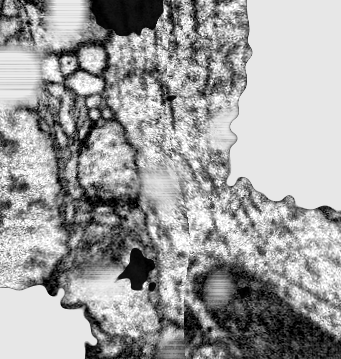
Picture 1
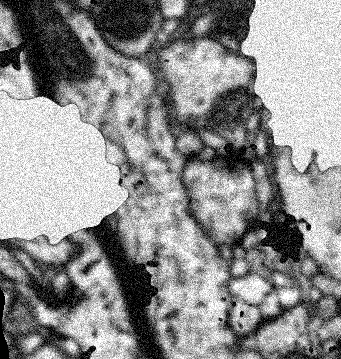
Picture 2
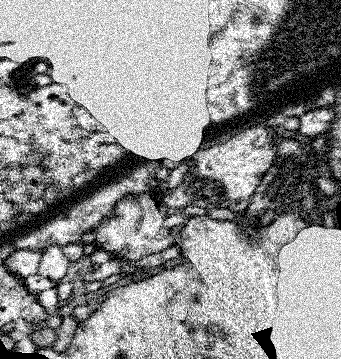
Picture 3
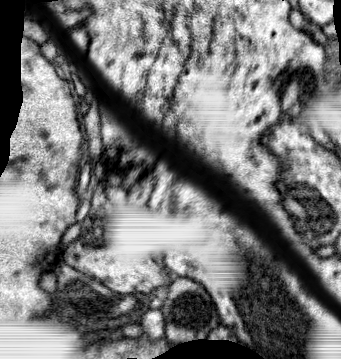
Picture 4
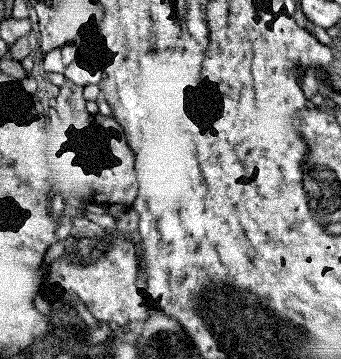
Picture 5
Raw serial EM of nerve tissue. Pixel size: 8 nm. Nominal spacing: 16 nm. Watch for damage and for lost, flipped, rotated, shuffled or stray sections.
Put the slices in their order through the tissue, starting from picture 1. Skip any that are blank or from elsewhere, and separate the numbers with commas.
1, 5, 4, 2, 3

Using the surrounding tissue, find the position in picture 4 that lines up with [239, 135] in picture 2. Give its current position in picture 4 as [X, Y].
[96, 200]

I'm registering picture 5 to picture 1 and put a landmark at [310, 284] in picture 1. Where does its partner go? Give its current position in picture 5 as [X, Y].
[307, 295]

